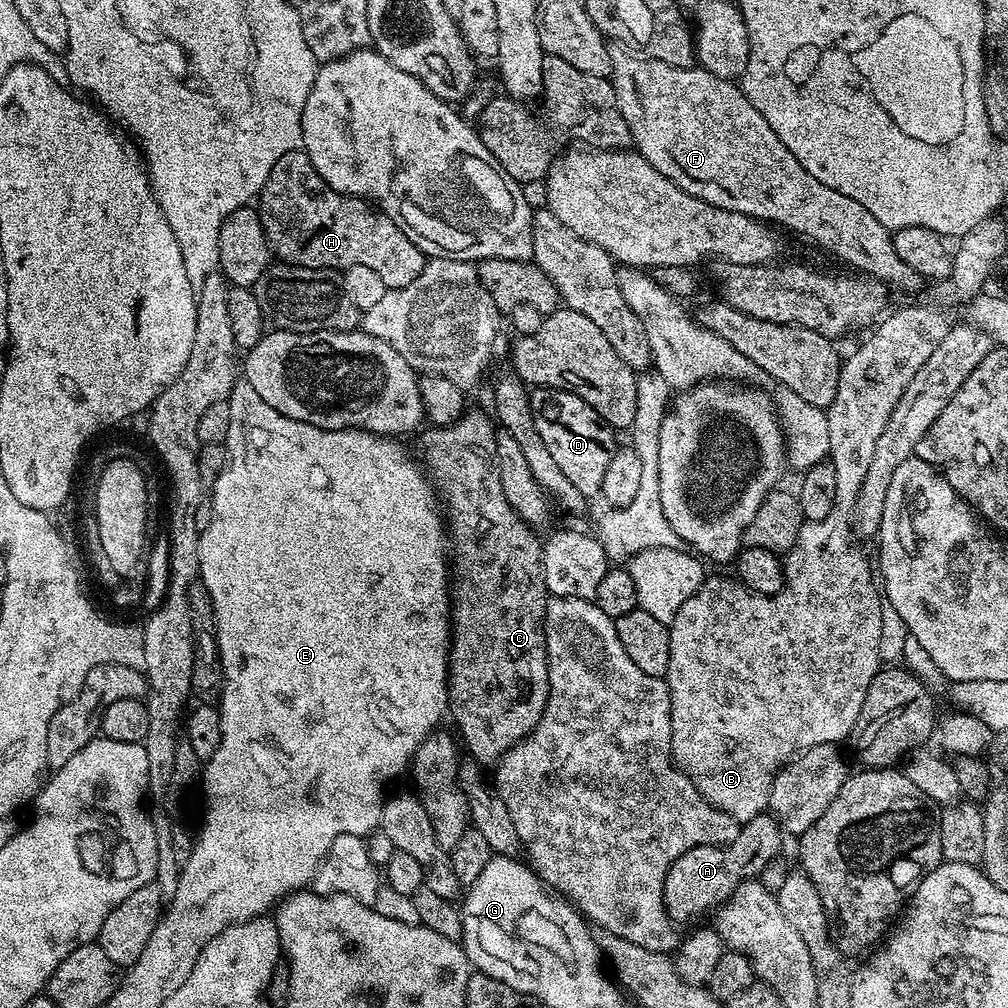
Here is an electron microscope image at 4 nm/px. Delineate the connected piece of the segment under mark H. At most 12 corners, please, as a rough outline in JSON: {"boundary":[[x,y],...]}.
{"boundary":[[282,154],[258,197],[286,264],[410,286],[423,250],[385,212]]}

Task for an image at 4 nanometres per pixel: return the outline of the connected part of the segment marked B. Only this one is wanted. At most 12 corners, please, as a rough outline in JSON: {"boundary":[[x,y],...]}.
{"boundary":[[885,315],[826,409],[833,509],[773,596],[668,625],[672,763],[741,822],[853,735],[885,601],[852,541],[898,398],[950,327]]}

